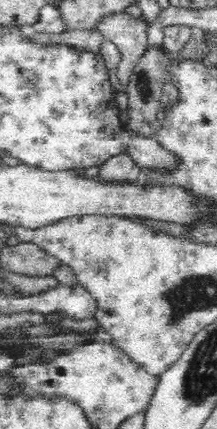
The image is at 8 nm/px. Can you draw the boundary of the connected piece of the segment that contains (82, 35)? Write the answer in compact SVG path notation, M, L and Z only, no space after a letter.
M20 26L22 32L26 32L32 40L46 43L66 43L76 46L82 50L90 50L94 53L99 53L99 45L105 37L102 37L97 30L73 29L64 30L60 33L47 33L39 31L36 26Z

